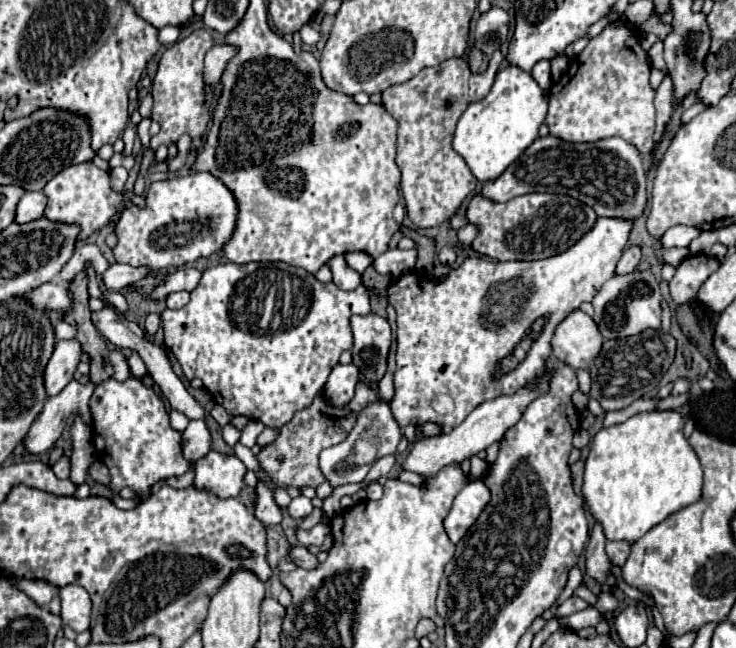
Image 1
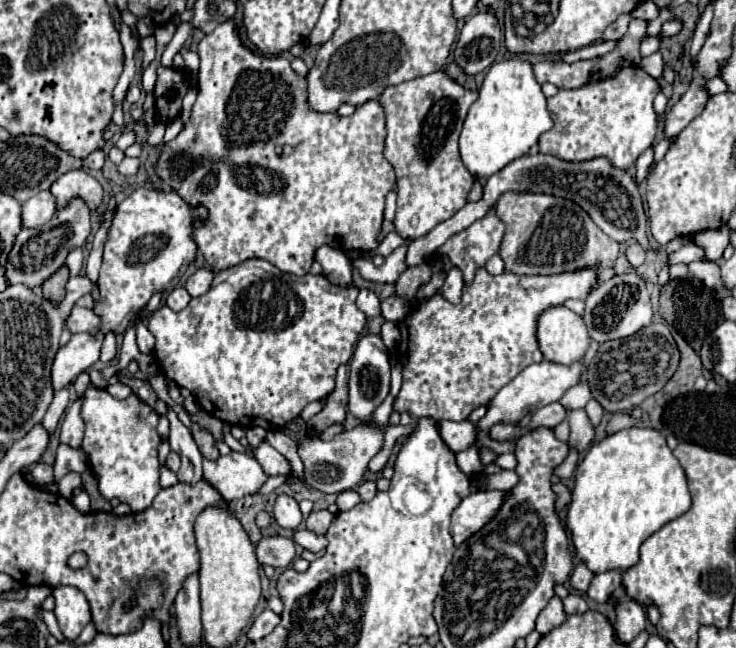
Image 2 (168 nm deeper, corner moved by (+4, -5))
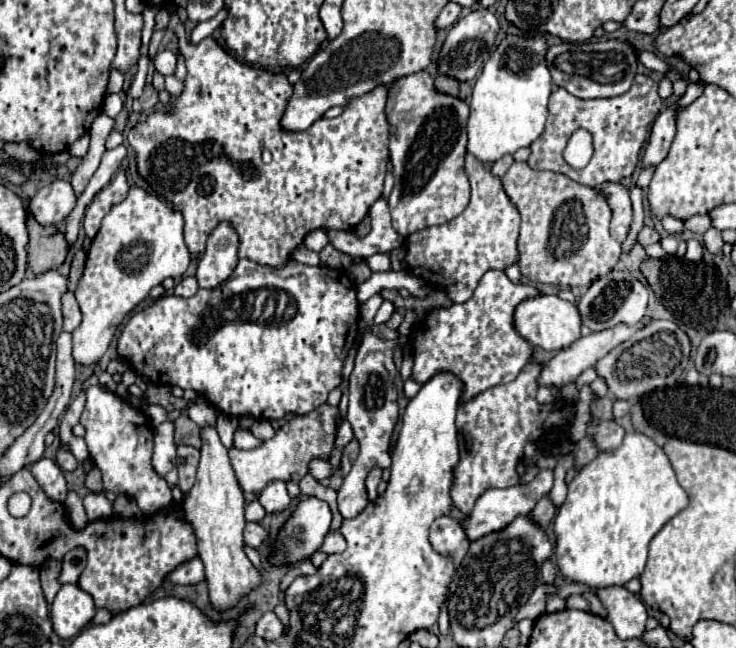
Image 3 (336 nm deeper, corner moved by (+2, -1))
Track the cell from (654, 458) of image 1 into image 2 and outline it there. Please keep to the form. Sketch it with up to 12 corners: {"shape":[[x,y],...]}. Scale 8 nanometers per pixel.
{"shape":[[654,428],[594,444],[564,520],[592,574],[624,572],[690,508]]}

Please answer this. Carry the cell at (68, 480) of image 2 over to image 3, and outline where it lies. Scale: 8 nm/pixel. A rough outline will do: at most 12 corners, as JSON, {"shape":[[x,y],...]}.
{"shape":[[58,448],[58,466],[62,470],[76,470],[76,458],[64,450]]}

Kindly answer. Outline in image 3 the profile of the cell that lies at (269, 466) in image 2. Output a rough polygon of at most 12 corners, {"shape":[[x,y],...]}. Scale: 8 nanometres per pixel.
{"shape":[[238,430],[234,446],[240,450],[254,450],[262,446],[252,432]]}

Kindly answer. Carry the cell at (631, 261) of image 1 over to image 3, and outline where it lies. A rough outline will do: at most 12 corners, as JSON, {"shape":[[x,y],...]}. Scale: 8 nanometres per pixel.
{"shape":[[644,226],[638,234],[638,244],[644,248],[656,244],[660,234]]}

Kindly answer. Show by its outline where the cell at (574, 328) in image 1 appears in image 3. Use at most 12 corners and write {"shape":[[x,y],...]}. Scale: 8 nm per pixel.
{"shape":[[558,296],[518,304],[516,330],[564,350],[582,334],[580,312]]}

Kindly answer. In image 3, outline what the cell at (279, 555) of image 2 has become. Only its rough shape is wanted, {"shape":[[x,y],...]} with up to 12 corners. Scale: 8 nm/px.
{"shape":[[256,522],[244,528],[246,546],[260,548],[268,532]]}

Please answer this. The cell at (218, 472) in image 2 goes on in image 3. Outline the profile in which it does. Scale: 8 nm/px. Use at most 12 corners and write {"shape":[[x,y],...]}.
{"shape":[[338,408],[288,420],[256,450],[230,448],[242,492],[296,480],[328,456]]}

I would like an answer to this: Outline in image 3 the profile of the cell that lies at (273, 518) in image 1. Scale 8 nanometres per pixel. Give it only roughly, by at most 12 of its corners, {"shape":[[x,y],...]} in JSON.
{"shape":[[258,500],[246,506],[246,520],[260,522],[266,516]]}

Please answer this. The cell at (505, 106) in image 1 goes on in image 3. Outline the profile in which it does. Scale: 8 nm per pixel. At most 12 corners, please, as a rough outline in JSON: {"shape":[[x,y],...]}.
{"shape":[[506,36],[478,76],[468,152],[494,164],[548,118],[542,36]]}

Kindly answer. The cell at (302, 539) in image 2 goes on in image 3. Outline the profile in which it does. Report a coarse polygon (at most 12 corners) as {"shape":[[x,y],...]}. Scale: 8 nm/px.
{"shape":[[330,532],[320,546],[326,554],[346,548],[340,532]]}

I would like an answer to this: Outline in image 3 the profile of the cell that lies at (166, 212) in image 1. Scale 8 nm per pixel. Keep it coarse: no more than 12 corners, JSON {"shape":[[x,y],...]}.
{"shape":[[140,186],[88,250],[72,332],[96,364],[124,318],[190,264],[182,214]]}

